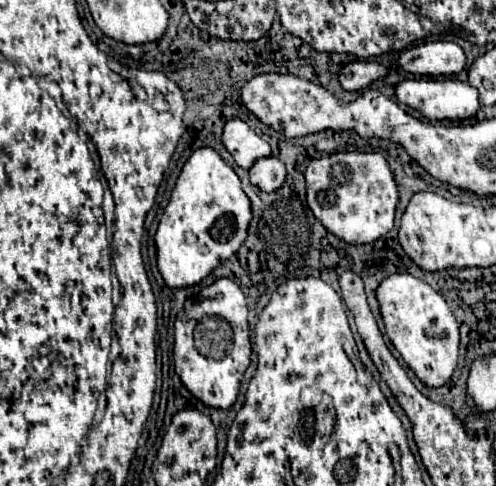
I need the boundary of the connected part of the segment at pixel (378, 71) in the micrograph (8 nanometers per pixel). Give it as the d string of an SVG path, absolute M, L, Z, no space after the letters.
M356 60L356 62L346 64L346 66L340 70L338 80L340 80L340 84L342 84L344 90L358 92L358 90L368 88L374 80L384 78L386 74L388 74L388 70L386 70L382 64L378 64L378 62Z

